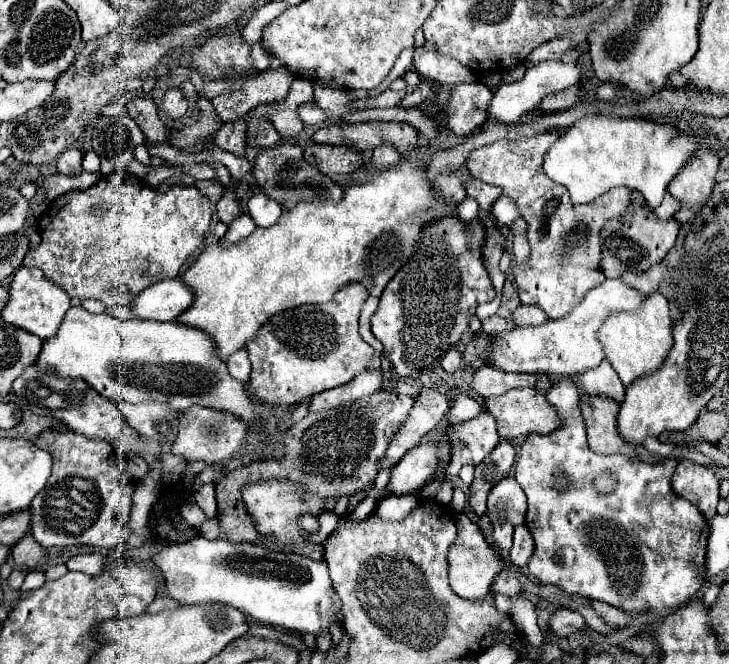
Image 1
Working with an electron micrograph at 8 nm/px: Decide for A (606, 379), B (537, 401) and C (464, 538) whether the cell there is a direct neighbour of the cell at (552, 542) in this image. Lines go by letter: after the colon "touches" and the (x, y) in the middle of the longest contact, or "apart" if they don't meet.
A: touches (575, 383)
B: touches (557, 416)
C: apart

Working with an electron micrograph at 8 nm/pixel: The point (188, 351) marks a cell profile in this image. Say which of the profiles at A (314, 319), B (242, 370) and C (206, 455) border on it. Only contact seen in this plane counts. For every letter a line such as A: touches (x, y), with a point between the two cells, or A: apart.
A: touches (250, 395)
B: touches (232, 376)
C: touches (218, 409)

